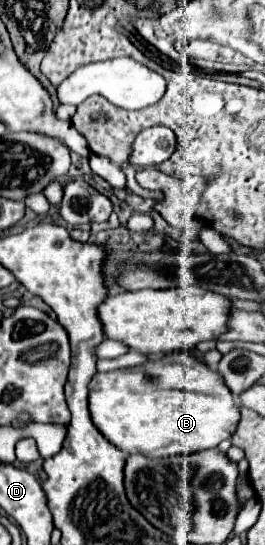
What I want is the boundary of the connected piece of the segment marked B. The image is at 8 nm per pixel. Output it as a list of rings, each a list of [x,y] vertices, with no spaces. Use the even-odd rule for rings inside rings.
[[[182,351],[166,355],[166,365],[162,365],[162,357],[156,357],[152,361],[146,361],[140,367],[134,369],[118,369],[124,373],[96,373],[90,381],[90,413],[94,425],[100,429],[100,433],[114,443],[124,453],[142,453],[146,457],[168,457],[168,455],[190,455],[196,451],[212,449],[220,441],[230,439],[236,431],[236,425],[240,421],[238,407],[234,403],[234,397],[230,389],[226,387],[222,375],[218,371],[212,371],[196,357],[190,357]],[[202,377],[214,377],[214,385],[204,391],[190,391],[190,389],[202,389],[198,381]]]

